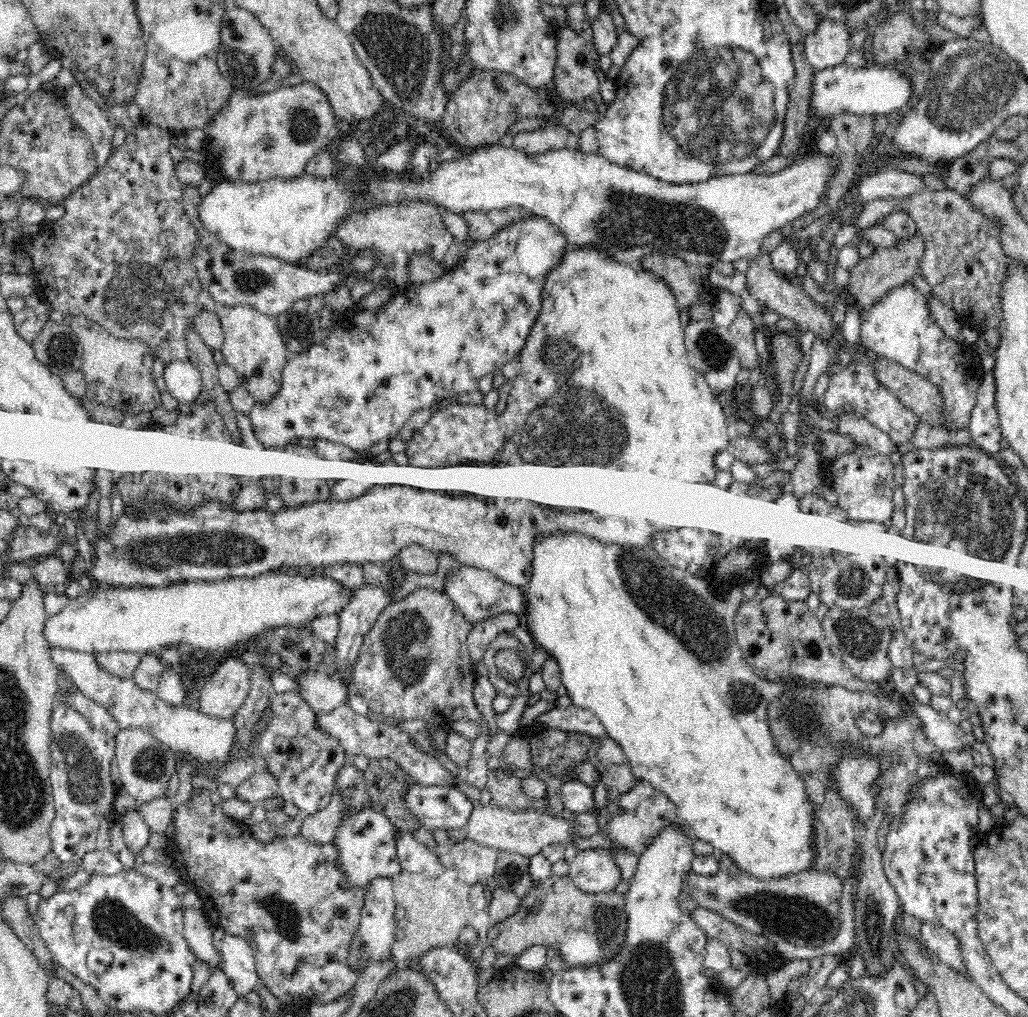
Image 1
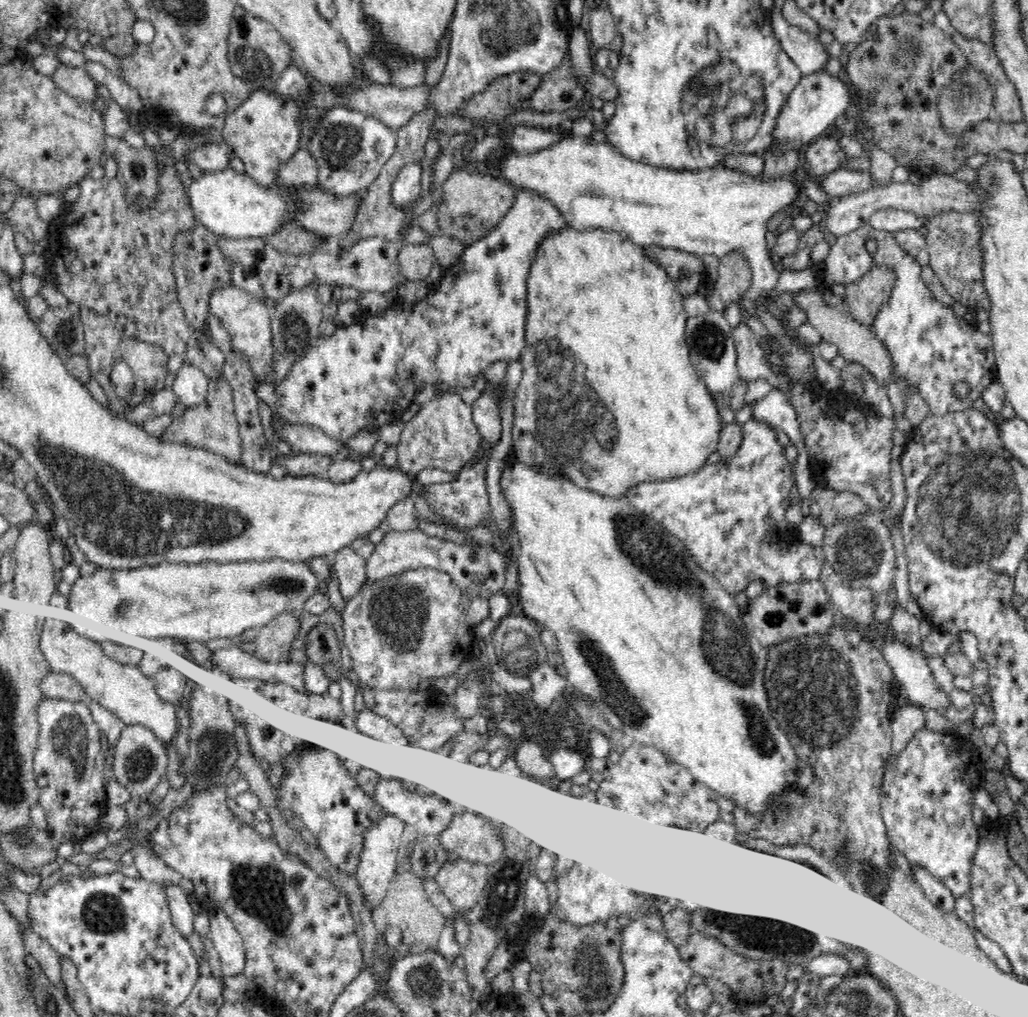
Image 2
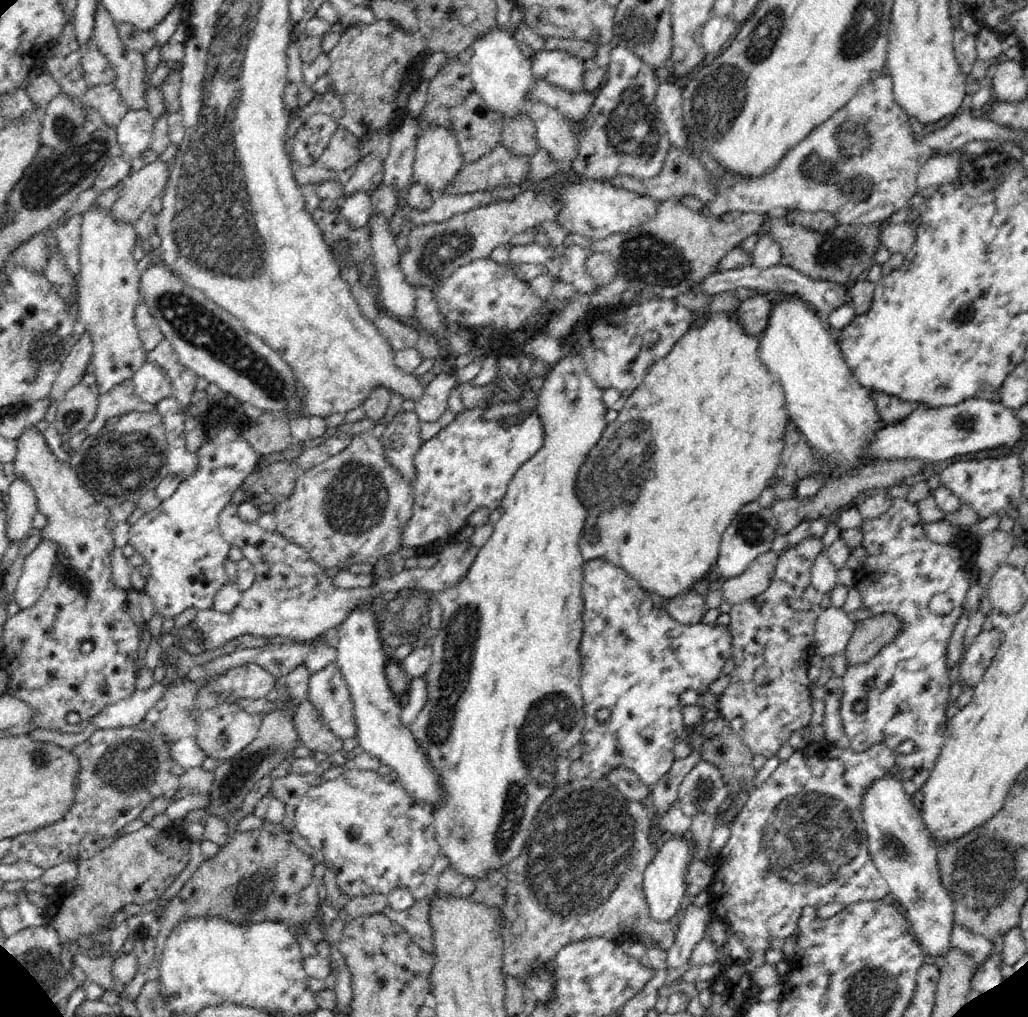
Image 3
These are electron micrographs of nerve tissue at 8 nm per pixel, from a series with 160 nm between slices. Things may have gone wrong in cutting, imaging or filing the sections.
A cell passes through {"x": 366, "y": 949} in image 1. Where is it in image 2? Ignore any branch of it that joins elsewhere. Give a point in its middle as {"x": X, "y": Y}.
{"x": 380, "y": 856}

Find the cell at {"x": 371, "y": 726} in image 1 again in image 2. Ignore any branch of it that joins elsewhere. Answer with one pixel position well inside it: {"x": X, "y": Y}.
{"x": 381, "y": 729}

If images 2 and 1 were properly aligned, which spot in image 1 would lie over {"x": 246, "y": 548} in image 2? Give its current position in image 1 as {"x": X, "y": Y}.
{"x": 242, "y": 567}

